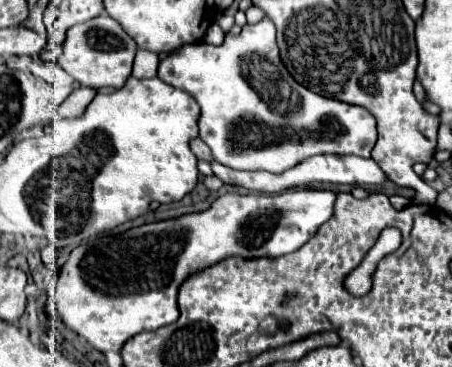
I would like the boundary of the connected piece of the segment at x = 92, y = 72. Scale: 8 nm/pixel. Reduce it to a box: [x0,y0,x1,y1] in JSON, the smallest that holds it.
[58,16,136,88]

